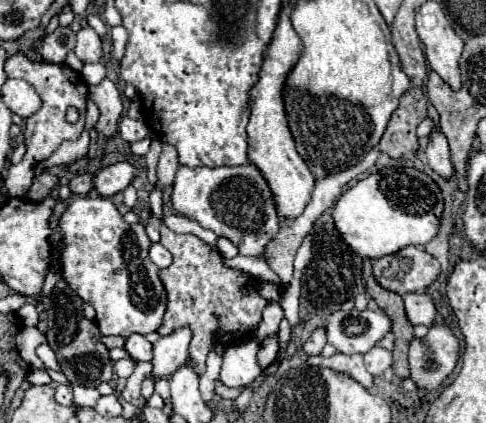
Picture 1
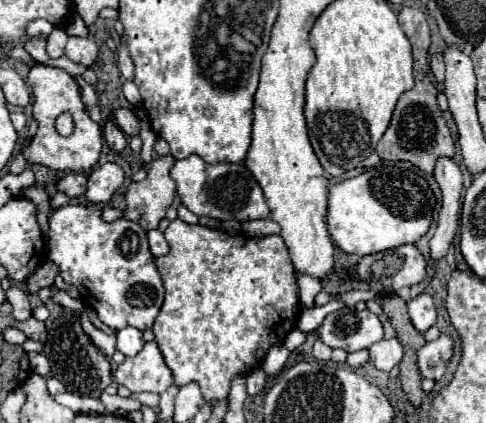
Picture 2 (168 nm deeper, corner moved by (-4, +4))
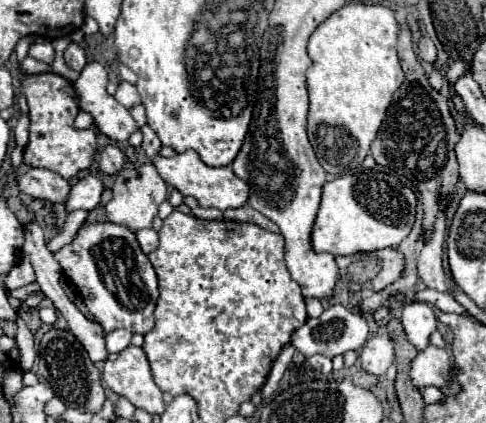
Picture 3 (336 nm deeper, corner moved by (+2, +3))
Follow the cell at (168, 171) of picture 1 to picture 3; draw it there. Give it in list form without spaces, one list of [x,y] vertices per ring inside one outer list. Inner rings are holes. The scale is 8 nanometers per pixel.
[[[145,163],[137,169],[123,169],[115,175],[113,199],[105,205],[107,219],[111,223],[123,225],[135,233],[139,229],[151,227],[151,221],[157,215],[157,209],[165,199],[167,199],[167,183],[159,177],[157,169],[151,163]]]

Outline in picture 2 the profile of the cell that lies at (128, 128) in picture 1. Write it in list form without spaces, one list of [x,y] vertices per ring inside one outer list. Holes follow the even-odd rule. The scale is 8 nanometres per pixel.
[[[119,108],[115,110],[115,122],[119,124],[119,128],[127,134],[127,136],[137,136],[139,134],[139,120],[137,116],[133,114],[133,110],[127,110],[127,108]]]

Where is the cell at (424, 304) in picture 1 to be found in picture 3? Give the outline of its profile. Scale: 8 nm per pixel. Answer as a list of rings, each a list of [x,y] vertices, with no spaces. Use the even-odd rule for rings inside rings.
[[[413,301],[405,305],[401,313],[401,323],[409,343],[415,345],[417,351],[423,351],[429,345],[429,337],[437,329],[437,317],[431,305],[421,301]]]

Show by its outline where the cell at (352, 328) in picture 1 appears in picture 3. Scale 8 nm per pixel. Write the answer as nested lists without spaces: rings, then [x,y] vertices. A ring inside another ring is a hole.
[[[331,305],[329,309],[323,311],[321,317],[317,319],[307,319],[307,323],[297,329],[297,333],[293,335],[293,341],[291,345],[303,353],[305,357],[311,357],[311,355],[325,355],[325,357],[335,357],[335,355],[343,355],[345,351],[357,351],[365,345],[369,337],[369,327],[367,327],[367,321],[361,313],[357,311],[351,311],[343,305]]]

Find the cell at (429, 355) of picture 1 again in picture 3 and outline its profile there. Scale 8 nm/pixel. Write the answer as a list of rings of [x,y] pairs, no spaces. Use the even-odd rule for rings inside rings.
[[[429,345],[425,351],[421,351],[413,363],[411,363],[411,381],[417,389],[423,387],[445,387],[453,379],[453,365],[449,361],[449,355],[445,349],[439,349],[435,345]]]

